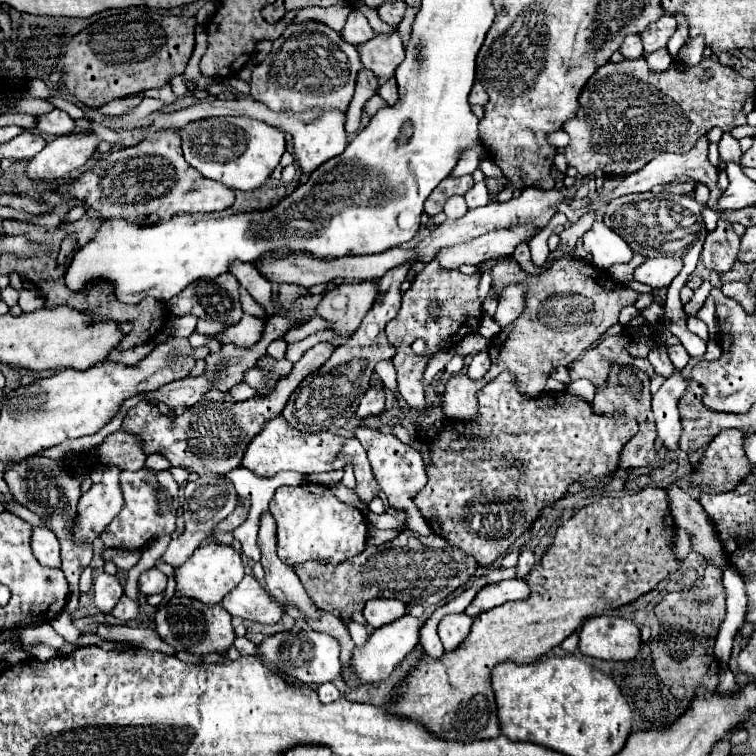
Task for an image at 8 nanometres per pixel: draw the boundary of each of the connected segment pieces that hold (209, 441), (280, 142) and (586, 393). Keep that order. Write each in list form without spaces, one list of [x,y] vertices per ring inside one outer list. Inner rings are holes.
[[[318,343],[316,347],[308,349],[298,363],[294,363],[290,375],[284,375],[278,379],[276,387],[270,393],[256,395],[242,403],[234,403],[234,401],[216,403],[216,401],[204,399],[198,405],[188,407],[186,417],[180,415],[180,417],[168,419],[166,415],[160,413],[160,409],[154,403],[140,401],[132,409],[128,409],[128,413],[124,415],[122,431],[136,435],[142,441],[142,451],[146,455],[160,453],[170,461],[172,467],[182,467],[188,473],[198,473],[198,477],[226,475],[232,469],[240,467],[242,455],[250,439],[254,439],[254,435],[258,435],[258,431],[262,431],[262,427],[270,419],[280,417],[288,397],[298,387],[298,383],[310,373],[318,371],[324,365],[324,361],[332,355],[332,351],[334,351],[334,345]]]
[[[222,117],[202,119],[182,129],[182,153],[190,167],[226,187],[250,191],[260,187],[286,151],[284,133],[250,117],[228,117],[228,139],[222,139]]]
[[[576,379],[576,381],[572,381],[572,385],[570,385],[566,391],[582,397],[582,399],[588,401],[588,403],[590,403],[590,401],[594,399],[594,395],[596,395],[596,387],[594,387],[588,379]]]

